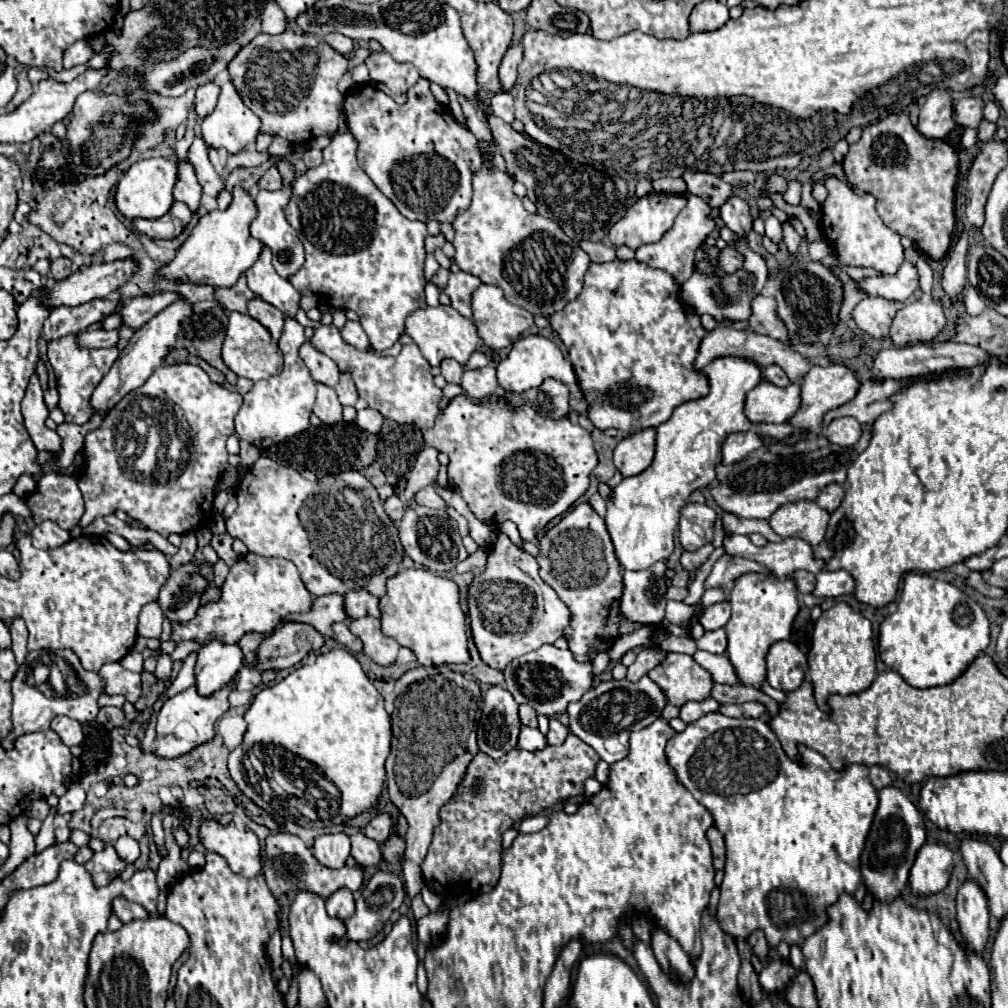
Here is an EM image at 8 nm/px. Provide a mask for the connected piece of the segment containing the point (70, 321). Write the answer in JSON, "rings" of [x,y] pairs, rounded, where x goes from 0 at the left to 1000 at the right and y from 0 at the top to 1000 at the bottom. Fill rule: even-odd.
{"rings":[[[90,298],[74,306],[68,306],[68,304],[53,306],[49,315],[45,317],[43,335],[45,339],[53,339],[64,331],[70,331],[70,329],[76,331],[86,323],[90,323],[92,319],[98,319],[100,315],[112,312],[116,304],[118,300],[114,298]]]}

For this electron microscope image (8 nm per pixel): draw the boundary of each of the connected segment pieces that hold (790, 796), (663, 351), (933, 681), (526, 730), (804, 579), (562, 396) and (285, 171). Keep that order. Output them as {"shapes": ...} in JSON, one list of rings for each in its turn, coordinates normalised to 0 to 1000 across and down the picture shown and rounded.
{"shapes":[[[[713,706],[699,708],[697,712],[682,718],[682,722],[678,726],[674,726],[672,730],[668,730],[662,736],[660,746],[662,746],[664,758],[670,762],[674,776],[689,790],[691,796],[695,796],[707,808],[709,819],[713,821],[713,825],[717,827],[719,837],[721,837],[719,873],[715,877],[715,893],[711,899],[711,913],[719,927],[723,927],[727,931],[741,931],[747,923],[757,923],[765,940],[771,940],[771,937],[775,933],[779,933],[783,938],[787,938],[787,937],[795,938],[799,935],[799,931],[803,931],[807,925],[813,925],[822,915],[820,901],[830,897],[830,893],[836,885],[848,885],[856,877],[854,841],[858,841],[858,829],[862,827],[862,817],[866,817],[866,806],[870,806],[870,784],[866,782],[866,778],[862,774],[862,762],[858,758],[844,758],[838,764],[826,764],[824,758],[818,754],[818,750],[814,750],[811,744],[805,744],[801,740],[793,740],[797,758],[791,758],[777,746],[773,734],[769,732],[769,728],[765,726],[765,722],[761,720],[761,716],[757,712],[723,712]]],[[[630,258],[586,262],[580,272],[576,298],[572,294],[557,310],[551,310],[545,319],[564,347],[564,355],[574,371],[574,383],[584,399],[582,413],[594,427],[612,425],[628,431],[634,425],[652,425],[664,417],[670,403],[703,389],[699,373],[688,365],[699,327],[693,313],[668,292],[668,274],[660,268],[646,268]]],[[[902,567],[890,605],[872,623],[872,653],[908,683],[945,677],[981,641],[981,615],[975,603],[949,581]]],[[[517,720],[517,728],[515,728],[513,742],[517,742],[517,744],[525,744],[525,746],[531,746],[531,744],[537,744],[537,742],[541,742],[541,740],[543,740],[541,730],[539,730],[533,722]]],[[[791,565],[791,567],[787,567],[787,573],[789,573],[789,577],[791,577],[791,585],[793,585],[795,589],[807,587],[807,583],[809,583],[809,569],[807,569],[807,567]]],[[[549,375],[541,377],[535,385],[523,387],[519,393],[533,411],[549,417],[559,415],[564,407],[564,387],[559,379]]],[[[279,157],[279,159],[275,161],[275,167],[277,167],[279,175],[281,175],[281,185],[287,187],[289,181],[293,179],[293,167],[291,167],[291,163],[287,163],[283,157]]]]}

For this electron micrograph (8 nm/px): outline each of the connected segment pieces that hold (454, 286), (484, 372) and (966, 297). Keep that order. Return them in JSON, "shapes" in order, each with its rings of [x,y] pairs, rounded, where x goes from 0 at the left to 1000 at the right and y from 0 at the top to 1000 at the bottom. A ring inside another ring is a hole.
{"shapes":[[[[447,270],[443,284],[438,286],[447,296],[447,304],[457,310],[457,313],[467,315],[467,304],[465,304],[465,294],[467,290],[477,282],[477,278],[469,272],[463,270]]],[[[485,361],[485,363],[475,365],[475,367],[463,367],[463,369],[459,369],[457,383],[469,395],[483,395],[483,393],[491,391],[495,387],[491,363]]],[[[965,284],[957,286],[953,300],[955,300],[957,308],[959,308],[963,313],[967,313],[967,312],[973,312],[973,310],[975,310],[975,306],[977,306],[977,300],[973,298],[973,294],[969,292],[969,288],[967,288]]]]}

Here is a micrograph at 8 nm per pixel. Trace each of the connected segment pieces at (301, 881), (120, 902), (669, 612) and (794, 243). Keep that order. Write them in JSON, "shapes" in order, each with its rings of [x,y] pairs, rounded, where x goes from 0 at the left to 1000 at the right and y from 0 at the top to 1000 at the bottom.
{"shapes":[[[[283,825],[271,827],[271,829],[267,829],[263,833],[263,841],[261,841],[261,869],[265,873],[265,879],[273,887],[273,891],[281,889],[287,883],[293,883],[293,885],[305,883],[305,885],[316,887],[318,891],[324,891],[324,889],[328,889],[336,881],[346,881],[348,885],[354,885],[354,883],[360,881],[360,875],[362,875],[360,859],[356,859],[356,857],[354,859],[340,859],[336,863],[324,861],[324,859],[320,859],[320,857],[316,857],[313,853],[313,849],[307,845],[307,841],[303,839],[303,835],[297,829],[283,827]]],[[[116,889],[112,893],[112,905],[120,915],[130,915],[134,911],[144,911],[146,909],[146,903],[140,897],[124,893],[122,889]]],[[[664,595],[664,599],[662,599],[662,605],[660,605],[660,615],[664,615],[664,617],[668,617],[668,619],[678,619],[680,615],[684,615],[684,613],[688,613],[688,609],[689,609],[689,601],[682,601],[682,599],[678,599],[678,597],[668,597],[668,595]]],[[[785,220],[777,222],[777,240],[781,242],[783,252],[787,252],[787,250],[791,248],[793,240],[795,240],[795,234],[789,230],[789,226],[787,226],[787,222],[785,222]]]]}

